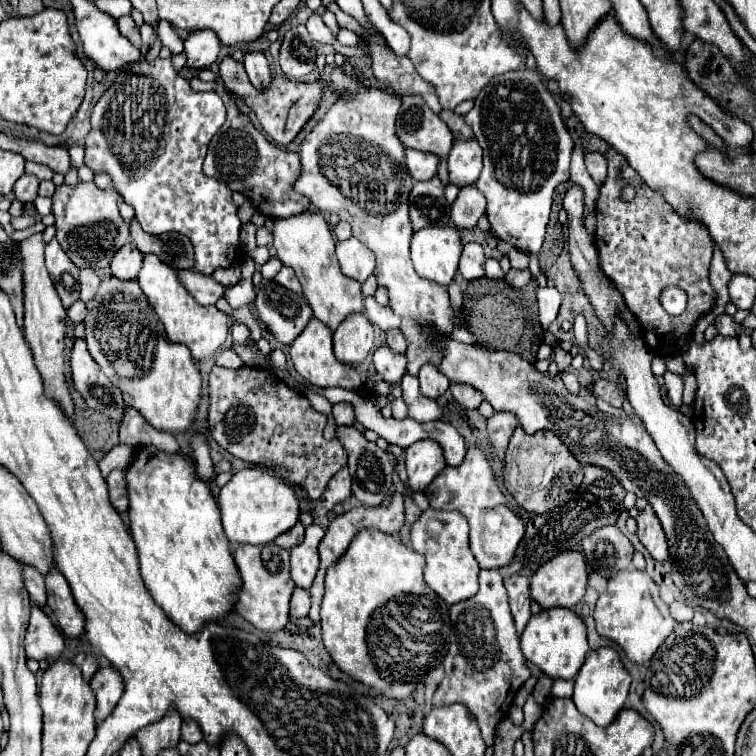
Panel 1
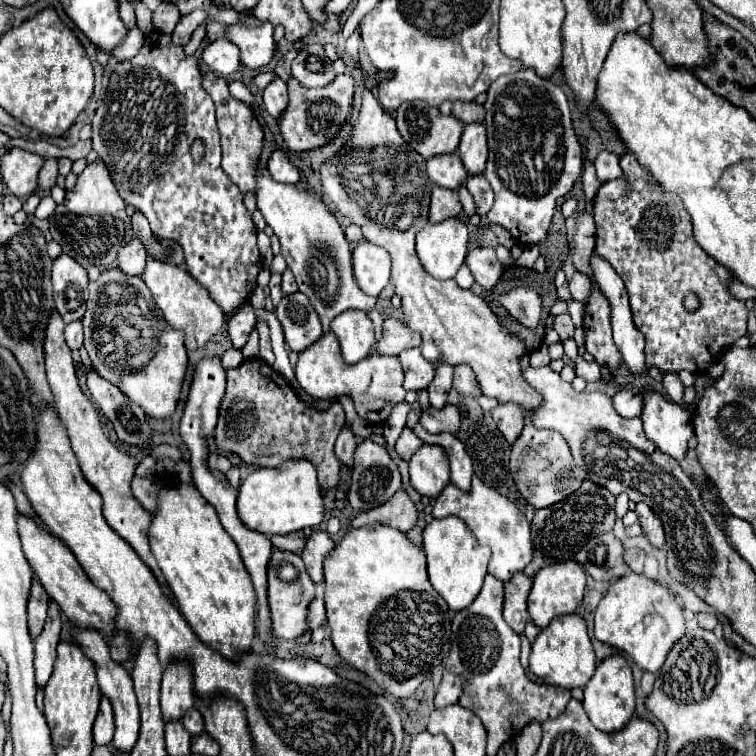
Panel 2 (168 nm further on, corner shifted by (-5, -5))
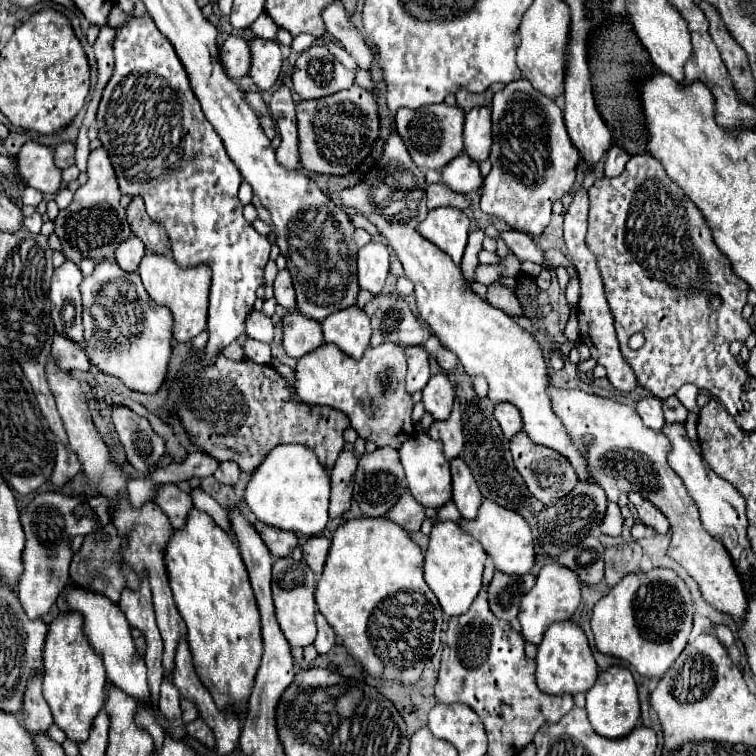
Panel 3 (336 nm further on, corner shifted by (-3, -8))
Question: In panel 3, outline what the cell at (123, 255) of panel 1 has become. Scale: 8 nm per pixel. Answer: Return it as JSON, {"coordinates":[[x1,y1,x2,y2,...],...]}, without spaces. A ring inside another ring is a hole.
{"coordinates":[[138,237,126,239,118,249,116,249,116,263,124,271,138,271,138,265,144,257,144,243]]}

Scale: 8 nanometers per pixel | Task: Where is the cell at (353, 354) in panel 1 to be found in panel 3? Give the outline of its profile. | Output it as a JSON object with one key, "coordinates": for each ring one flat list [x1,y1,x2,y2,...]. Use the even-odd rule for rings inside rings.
{"coordinates":[[350,307,336,311,322,321,324,341,338,345,346,355,360,359,370,343,372,325,368,315,360,307]]}

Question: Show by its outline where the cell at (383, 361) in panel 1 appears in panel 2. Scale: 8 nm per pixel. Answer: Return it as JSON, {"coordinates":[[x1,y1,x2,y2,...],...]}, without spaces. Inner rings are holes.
{"coordinates":[[420,348,400,352,398,360,404,370,404,388,406,390,422,390,432,382,434,366,432,366,432,362,424,360,424,356,420,354]]}

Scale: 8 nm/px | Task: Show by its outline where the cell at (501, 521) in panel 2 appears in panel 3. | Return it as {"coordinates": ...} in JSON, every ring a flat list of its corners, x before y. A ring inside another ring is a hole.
{"coordinates":[[484,499,482,505,480,505,480,511,478,511,478,519,474,519,474,521,462,519,460,527,484,545,486,553,494,559,494,565,496,565,498,571,504,571,504,573,510,573,510,575,512,573,522,575,522,573,530,573,530,569,534,567,536,541,534,541,534,535,532,535,528,521,522,515,508,511,500,505]]}

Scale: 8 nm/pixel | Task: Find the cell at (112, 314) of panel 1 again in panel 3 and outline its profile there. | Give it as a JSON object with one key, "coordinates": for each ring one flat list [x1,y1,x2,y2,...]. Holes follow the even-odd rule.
{"coordinates":[[102,261,94,267,92,275,82,279,80,285,82,303,84,303,84,333,88,339,88,359,94,367,102,373,120,379,132,391,140,391,144,395,152,395,160,389,168,359,172,353,172,315,166,307,152,303,150,295,146,293,138,273,126,273,118,267,116,261]]}

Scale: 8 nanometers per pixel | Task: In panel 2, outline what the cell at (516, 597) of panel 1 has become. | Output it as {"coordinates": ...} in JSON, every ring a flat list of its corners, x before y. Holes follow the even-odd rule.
{"coordinates":[[516,572,508,582,504,582,504,586,506,586,504,620,518,636,522,636,524,626,530,620,528,610,526,610,526,600,532,588,532,578,526,576,524,572]]}

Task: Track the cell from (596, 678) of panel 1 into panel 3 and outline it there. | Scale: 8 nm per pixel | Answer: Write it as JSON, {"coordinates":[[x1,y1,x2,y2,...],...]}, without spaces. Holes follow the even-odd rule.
{"coordinates":[[612,665,604,673,598,675,594,687,586,693,586,711,588,719,594,727,594,731,602,737,610,739,620,739,628,735,636,725,640,717,640,701,638,701,638,689,634,683,632,673,626,667]]}

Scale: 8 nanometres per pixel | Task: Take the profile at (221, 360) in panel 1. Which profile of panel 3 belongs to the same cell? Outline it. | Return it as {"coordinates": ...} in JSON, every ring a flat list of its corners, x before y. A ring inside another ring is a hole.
{"coordinates":[[234,341,232,345,228,345,224,351,222,351,222,355,226,355,226,359,232,359,232,361,242,361,246,355,244,355,244,347,238,343,238,341]]}

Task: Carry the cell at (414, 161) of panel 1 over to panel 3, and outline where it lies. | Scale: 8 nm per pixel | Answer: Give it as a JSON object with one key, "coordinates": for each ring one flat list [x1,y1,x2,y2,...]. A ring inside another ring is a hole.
{"coordinates":[[466,153,458,155,458,159,452,159,440,173,442,173,442,181,450,189,464,193,464,195,476,191,484,183,478,163,474,163,470,157,466,157]]}

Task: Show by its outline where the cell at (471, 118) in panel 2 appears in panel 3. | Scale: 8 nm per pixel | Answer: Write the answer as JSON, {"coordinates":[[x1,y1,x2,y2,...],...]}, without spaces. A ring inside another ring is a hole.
{"coordinates":[[458,91,456,93,456,101,458,105,464,109,464,111,470,111,472,107,480,107,480,105,486,105,490,107,490,99,492,99,492,91,484,91,484,93,468,93,468,91]]}

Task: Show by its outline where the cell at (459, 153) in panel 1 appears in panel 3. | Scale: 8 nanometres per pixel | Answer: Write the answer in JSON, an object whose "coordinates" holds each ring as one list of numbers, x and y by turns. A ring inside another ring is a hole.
{"coordinates":[[474,107,466,113,464,125,466,155,482,163,490,155,492,147,492,127,490,127,490,107]]}

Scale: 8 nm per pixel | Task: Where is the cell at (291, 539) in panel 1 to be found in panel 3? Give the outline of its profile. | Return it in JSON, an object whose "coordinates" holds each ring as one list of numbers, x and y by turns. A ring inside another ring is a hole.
{"coordinates":[[254,521,252,525,258,531,258,535,262,537,264,545,272,553,272,557,288,557,294,551,294,547,298,545,298,537,292,531,282,531,282,529,276,529,266,523,258,523,258,521]]}

